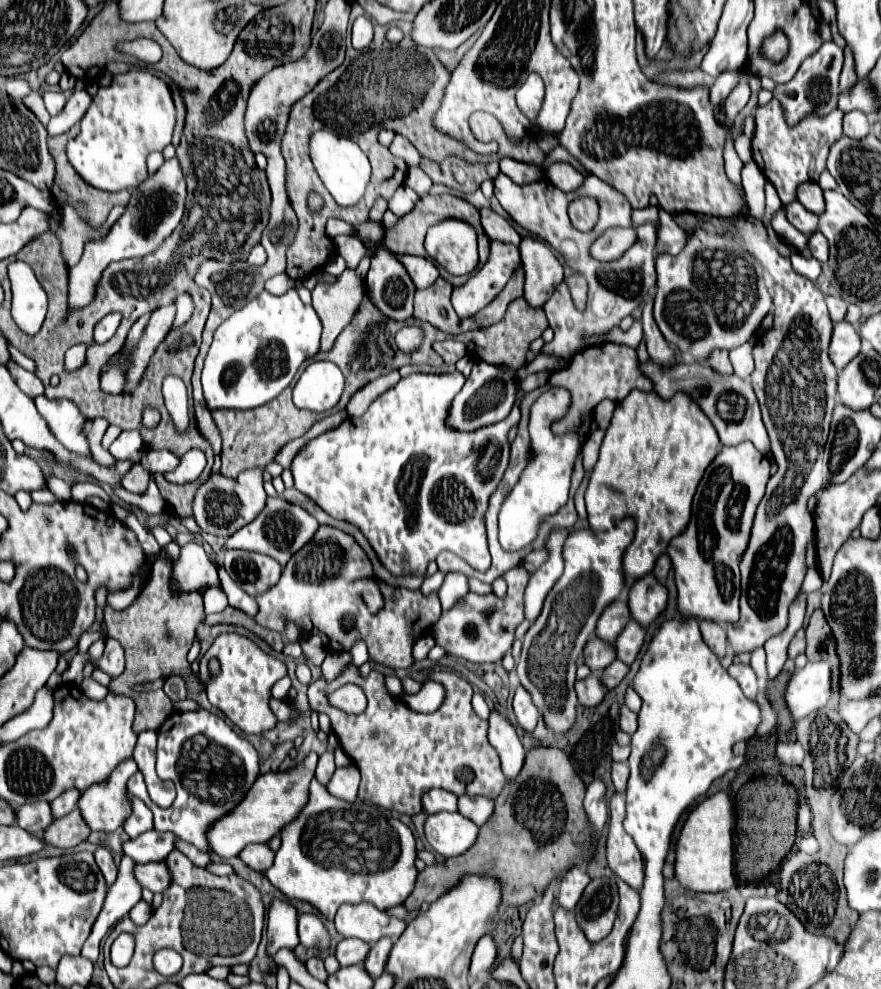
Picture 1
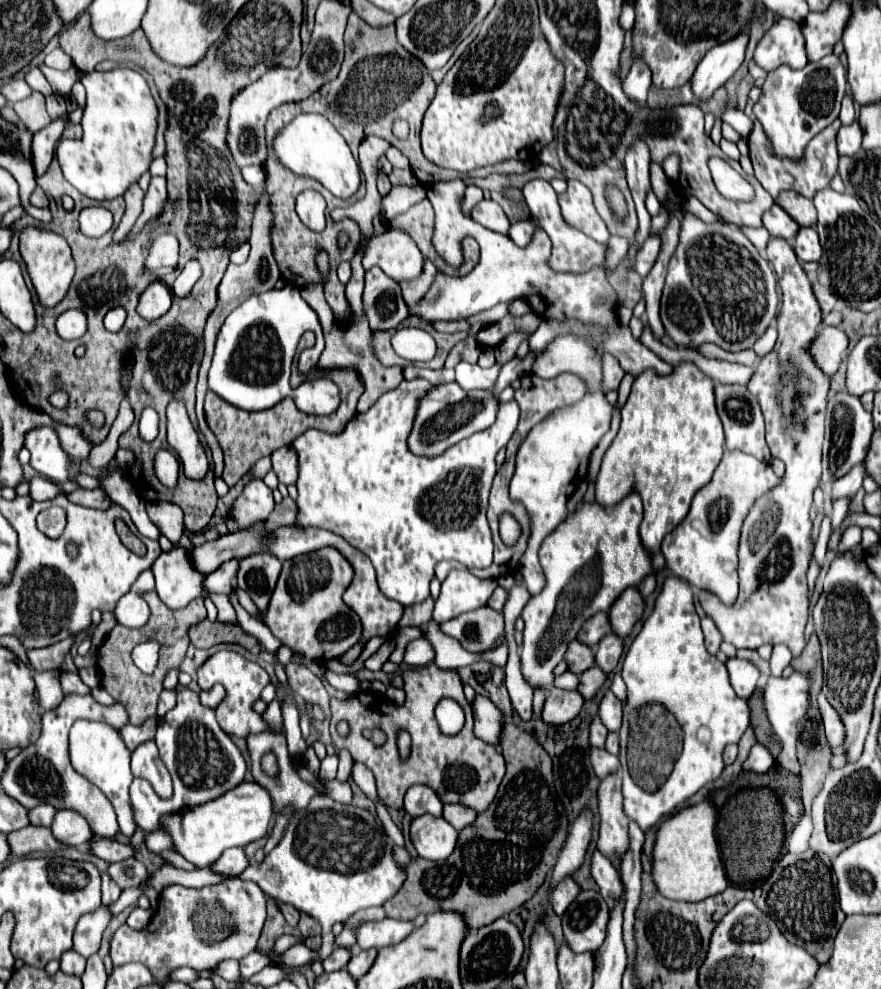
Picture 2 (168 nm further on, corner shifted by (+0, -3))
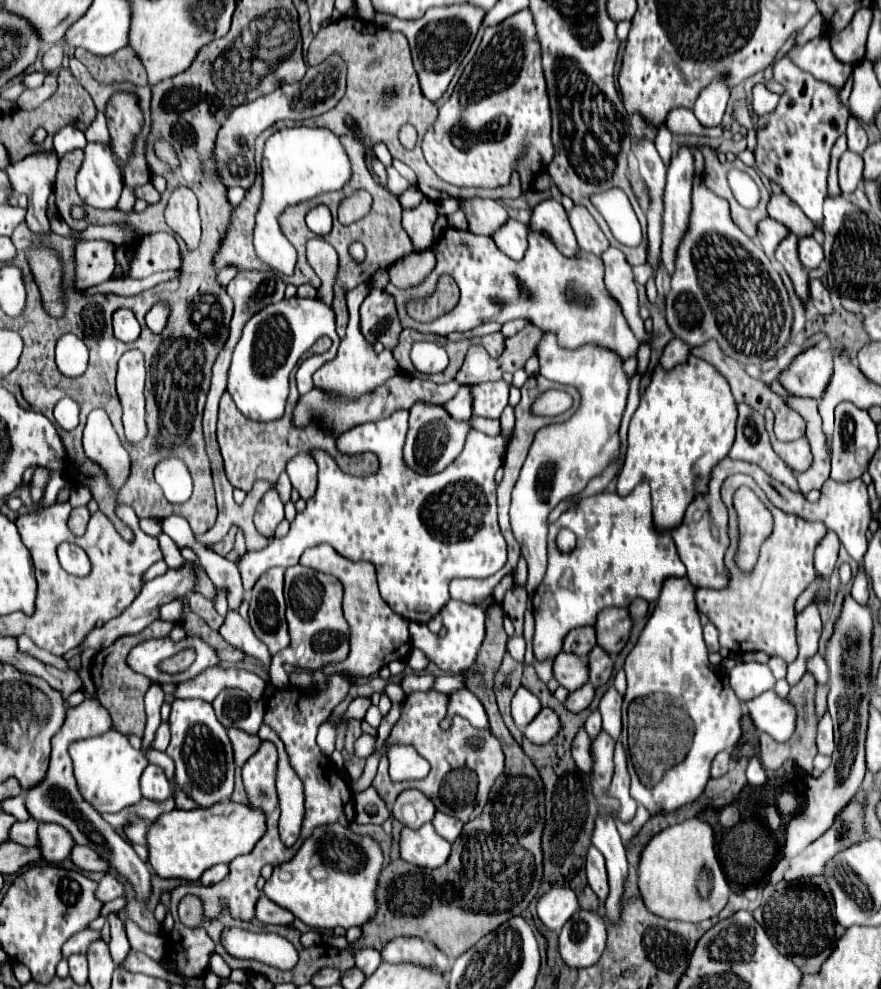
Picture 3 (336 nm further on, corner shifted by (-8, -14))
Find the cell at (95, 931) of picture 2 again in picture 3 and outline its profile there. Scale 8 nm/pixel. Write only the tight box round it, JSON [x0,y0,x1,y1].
[62,930,100,958]

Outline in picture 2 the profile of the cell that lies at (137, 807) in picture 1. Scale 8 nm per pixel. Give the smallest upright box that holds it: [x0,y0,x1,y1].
[70,721,138,837]

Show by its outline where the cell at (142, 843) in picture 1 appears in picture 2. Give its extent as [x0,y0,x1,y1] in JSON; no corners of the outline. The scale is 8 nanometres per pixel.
[92,839,134,863]

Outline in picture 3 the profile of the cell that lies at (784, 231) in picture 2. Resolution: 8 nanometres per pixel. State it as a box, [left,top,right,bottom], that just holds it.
[758,218,788,256]

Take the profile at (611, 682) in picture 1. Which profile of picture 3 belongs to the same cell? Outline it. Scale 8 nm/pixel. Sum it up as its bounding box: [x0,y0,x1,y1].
[564,684,594,714]

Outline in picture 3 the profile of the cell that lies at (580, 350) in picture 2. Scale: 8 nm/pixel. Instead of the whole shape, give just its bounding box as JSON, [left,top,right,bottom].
[510,332,628,596]

